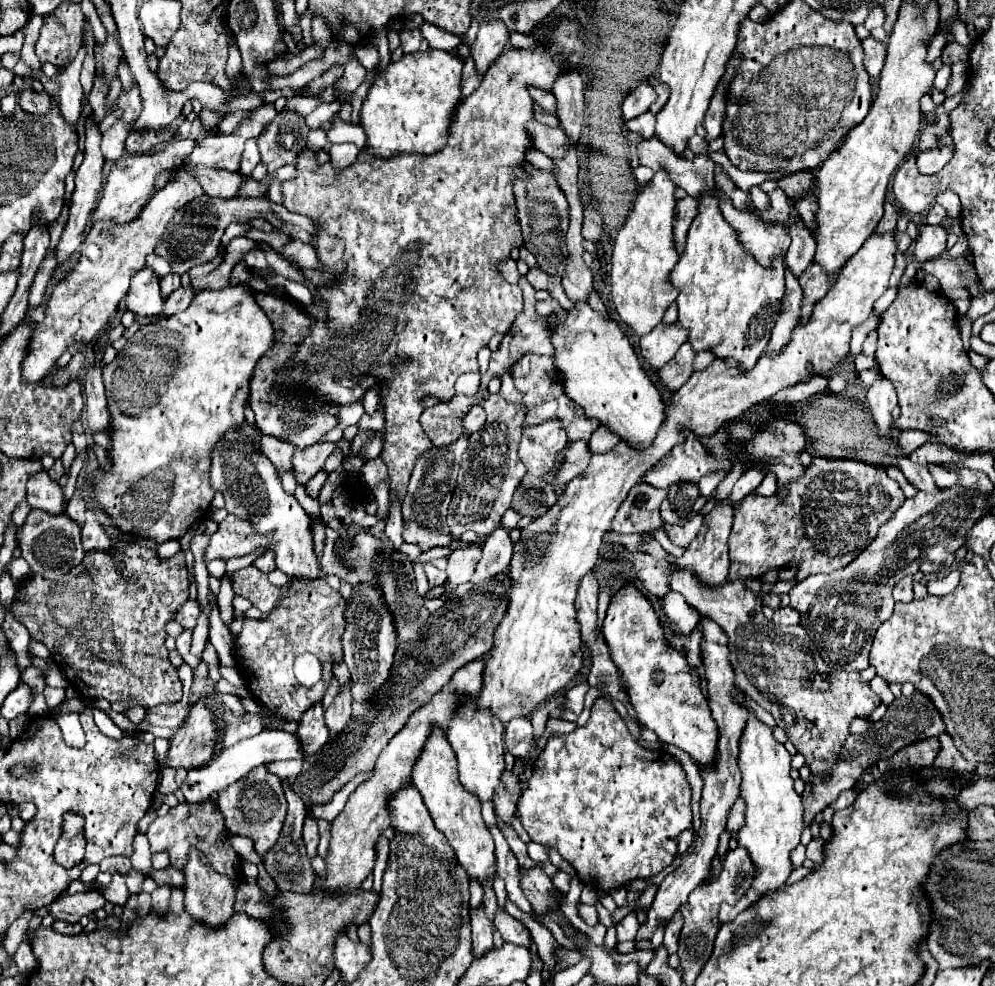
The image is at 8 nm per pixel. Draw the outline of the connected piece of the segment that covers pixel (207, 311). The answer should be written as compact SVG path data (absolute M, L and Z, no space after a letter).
M239 283L239 285L227 285L225 289L219 291L199 291L191 305L183 311L183 313L175 313L171 317L159 317L149 325L143 325L129 341L127 345L117 353L117 357L109 363L103 365L103 381L105 381L105 391L107 391L107 401L109 401L109 411L113 417L113 447L109 449L109 457L113 461L113 469L111 471L101 471L101 473L91 473L91 485L93 485L93 495L91 499L105 509L111 517L113 523L133 535L139 537L149 537L157 543L163 543L167 539L179 539L183 537L183 533L197 521L203 519L207 515L207 509L211 505L211 499L215 495L215 491L211 489L209 483L209 471L211 471L211 449L215 449L215 445L221 441L221 437L225 437L225 433L229 433L231 429L241 429L253 443L253 449L261 449L261 431L255 425L249 425L245 419L245 407L249 407L249 387L251 387L251 373L257 365L257 361L271 349L271 345L275 343L275 329L273 323L269 321L267 313L263 313L263 309L257 305L255 301L255 289L247 283Z

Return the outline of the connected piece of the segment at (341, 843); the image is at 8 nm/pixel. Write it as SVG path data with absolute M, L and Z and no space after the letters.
M485 653L485 657L469 661L467 665L463 665L453 677L451 681L433 695L433 699L419 707L409 721L405 723L405 727L387 743L387 747L383 749L383 753L379 755L373 775L371 779L363 781L349 797L345 809L331 821L331 845L329 845L329 855L327 855L327 879L325 881L317 881L317 889L325 889L325 891L335 891L343 885L355 889L359 887L365 877L373 871L375 865L375 843L377 837L383 835L383 831L387 827L391 827L391 813L389 813L389 801L391 797L411 785L411 769L415 765L415 761L419 759L419 753L423 751L423 745L427 743L427 737L431 735L433 727L439 727L443 731L447 731L447 725L451 721L451 717L455 717L455 713L459 711L459 707L467 701L467 699L477 699L479 697L479 689L483 689L483 665L487 663L487 657L491 657L489 653Z

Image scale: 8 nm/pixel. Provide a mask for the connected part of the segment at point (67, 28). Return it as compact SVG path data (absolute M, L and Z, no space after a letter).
M61 3L45 16L37 41L39 61L53 63L57 67L71 63L81 47L83 23L85 15L81 13L79 3Z

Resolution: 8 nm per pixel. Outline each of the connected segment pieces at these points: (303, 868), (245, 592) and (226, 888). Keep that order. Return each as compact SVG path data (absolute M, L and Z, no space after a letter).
M287 781L283 783L285 787L285 797L289 803L289 811L287 811L287 819L281 831L279 841L273 845L273 849L263 857L263 865L267 869L267 873L271 875L271 879L277 883L279 891L297 891L297 893L309 893L313 889L313 883L317 881L317 873L311 867L311 857L305 851L303 839L301 839L301 827L303 821L307 817L305 811L305 803L297 797L297 793L291 789L291 785L287 785Z
M245 567L233 573L231 582L236 595L249 599L253 607L263 611L265 615L277 605L281 597L281 589L271 585L267 581L267 575L255 567Z
M191 849L187 865L183 867L183 875L185 877L184 886L184 909L196 921L205 921L211 927L219 927L227 921L227 917L231 917L233 911L233 901L235 901L235 893L237 893L237 883L231 881L231 877L217 873L215 869L211 869L211 865L203 863L199 857L199 849Z

